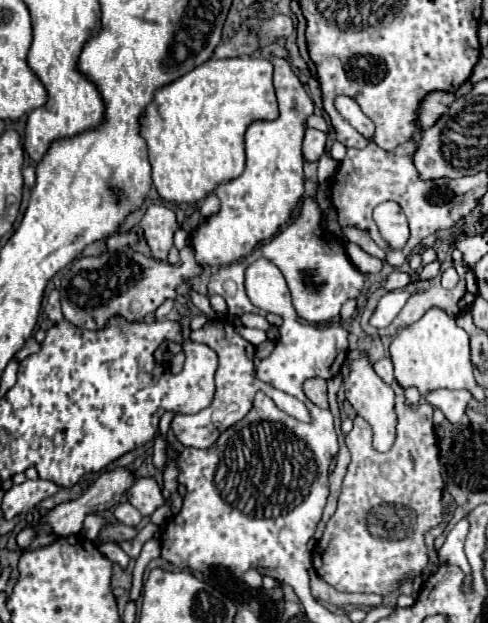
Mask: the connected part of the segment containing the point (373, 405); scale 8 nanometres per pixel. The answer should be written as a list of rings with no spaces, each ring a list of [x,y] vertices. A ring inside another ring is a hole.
[[[349,350],[347,358],[349,358],[349,374],[347,374],[345,384],[343,384],[345,386],[345,398],[357,410],[357,414],[373,426],[373,446],[375,446],[375,450],[387,452],[393,446],[393,440],[395,440],[395,422],[397,422],[397,416],[395,416],[395,410],[393,410],[395,392],[391,390],[389,384],[385,384],[375,374],[375,370],[369,362],[369,354],[365,350]]]

